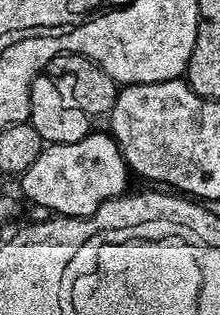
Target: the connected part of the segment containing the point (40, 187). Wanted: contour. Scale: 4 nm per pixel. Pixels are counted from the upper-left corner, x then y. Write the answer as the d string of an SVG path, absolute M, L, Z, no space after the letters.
M95 130L80 141L43 146L40 157L20 176L22 191L36 206L44 206L55 216L84 219L96 213L104 201L127 194L126 182L132 179L114 136Z

